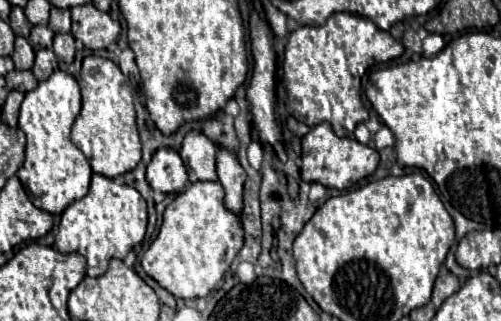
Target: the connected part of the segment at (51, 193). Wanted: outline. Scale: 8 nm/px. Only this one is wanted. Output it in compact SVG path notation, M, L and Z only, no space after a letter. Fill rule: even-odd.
M60 69L54 71L46 81L38 83L38 87L34 91L28 91L20 105L18 127L26 133L26 159L16 175L22 181L22 185L30 191L32 203L54 215L62 213L72 201L82 199L90 187L90 177L92 177L90 163L82 155L82 151L70 141L70 129L72 129L72 123L78 117L78 113L80 113L80 87L72 75L68 75L66 71L60 71Z

